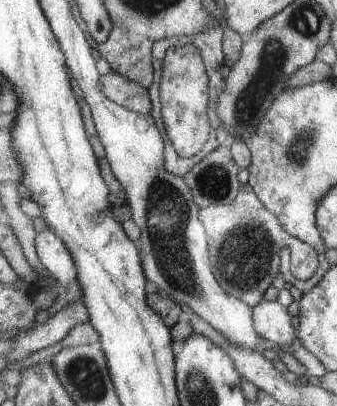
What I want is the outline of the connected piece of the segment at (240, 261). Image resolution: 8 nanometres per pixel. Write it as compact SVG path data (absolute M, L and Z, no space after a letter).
M241 185L239 196L227 205L211 207L201 207L199 215L207 228L209 253L211 254L212 270L219 283L228 291L228 294L238 297L247 302L251 307L255 307L262 302L266 290L272 286L274 278L281 272L281 262L283 261L283 250L290 242L296 242L294 237L284 228L280 219L258 198L252 185Z

